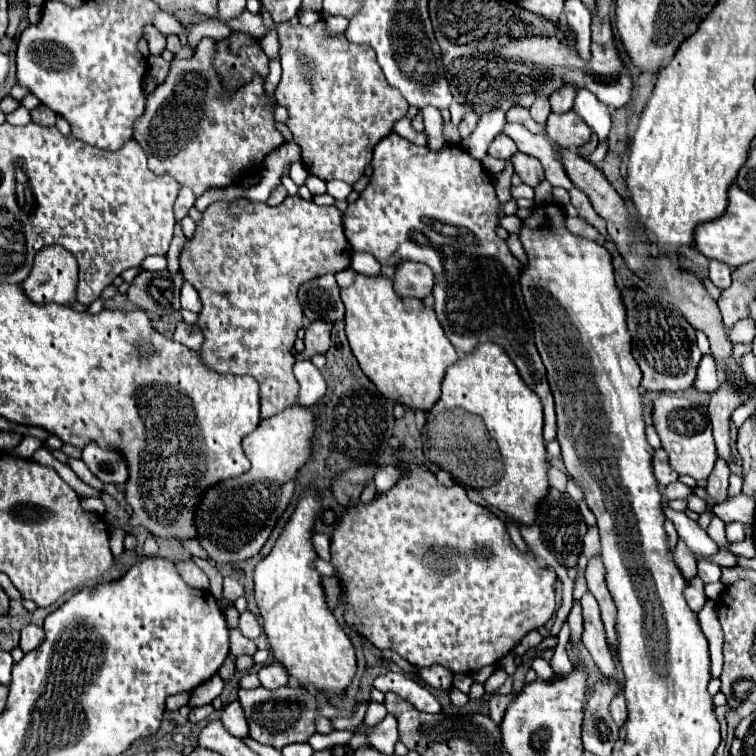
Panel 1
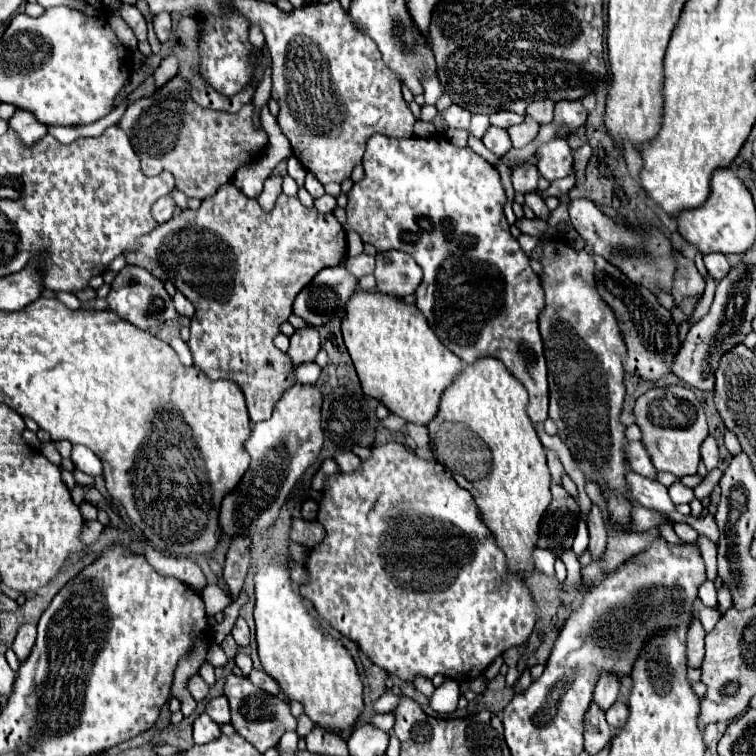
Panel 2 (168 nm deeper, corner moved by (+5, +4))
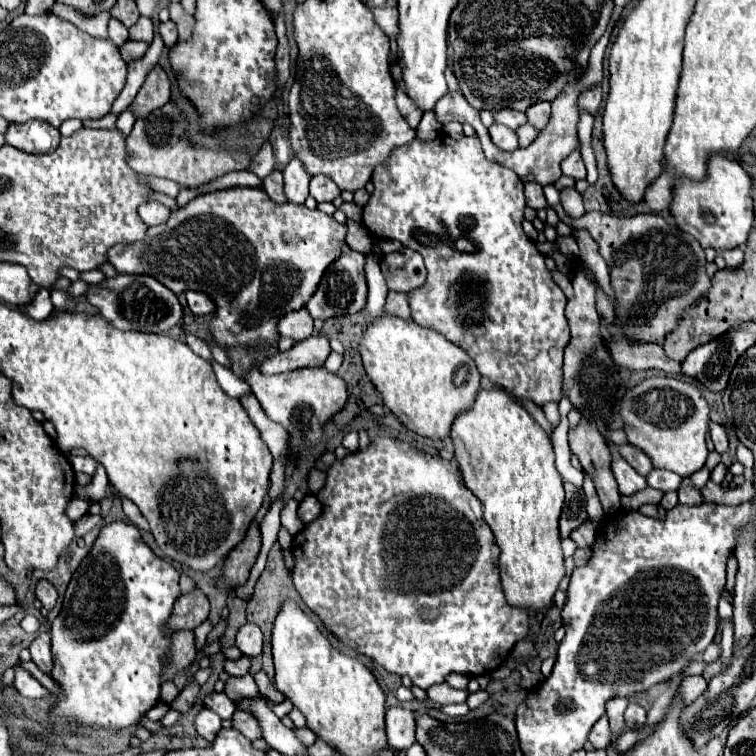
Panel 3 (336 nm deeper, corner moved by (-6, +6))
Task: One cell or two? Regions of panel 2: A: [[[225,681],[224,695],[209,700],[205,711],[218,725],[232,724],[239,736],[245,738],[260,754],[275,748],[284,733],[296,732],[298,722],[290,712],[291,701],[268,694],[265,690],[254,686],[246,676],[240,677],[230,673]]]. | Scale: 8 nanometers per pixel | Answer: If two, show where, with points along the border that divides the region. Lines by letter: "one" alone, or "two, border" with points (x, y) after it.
A: two, border (224, 694), (229, 706), (230, 722)

